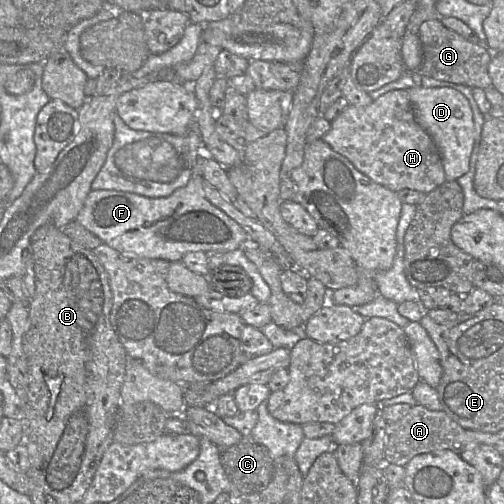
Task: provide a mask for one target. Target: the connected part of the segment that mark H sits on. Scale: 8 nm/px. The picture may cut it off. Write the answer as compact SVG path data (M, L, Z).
M408 90L390 91L373 100L368 106L347 106L331 122L331 128L322 140L335 152L347 158L358 171L391 191L412 189L428 194L446 182L439 150L430 135L416 122Z

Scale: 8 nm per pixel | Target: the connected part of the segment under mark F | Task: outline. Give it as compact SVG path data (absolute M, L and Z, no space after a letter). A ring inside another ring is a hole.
M198 158L188 184L168 197L148 198L114 190L92 190L76 221L104 244L128 257L176 262L189 252L227 253L250 243L242 227L206 199L201 192L202 179Z

